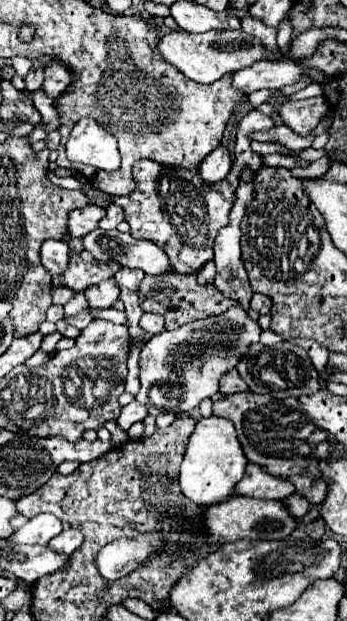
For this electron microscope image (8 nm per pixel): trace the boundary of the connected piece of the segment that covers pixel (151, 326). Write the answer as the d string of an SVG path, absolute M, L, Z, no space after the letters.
M143 314L141 320L139 320L139 326L141 326L145 332L153 334L153 336L165 330L165 322L163 322L163 318L157 316L157 314Z

